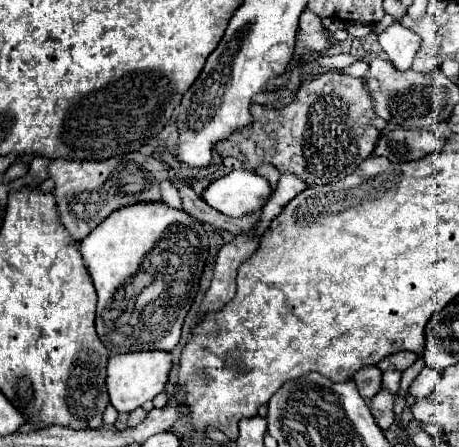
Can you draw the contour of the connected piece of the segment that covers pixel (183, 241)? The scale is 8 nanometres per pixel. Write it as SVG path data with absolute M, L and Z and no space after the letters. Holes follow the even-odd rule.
M161 201L137 203L111 213L81 241L79 249L99 295L95 325L107 351L111 355L151 349L171 351L179 343L183 319L197 295L199 277L207 261L209 237L203 225L183 209L173 209ZM149 251L153 251L151 269L155 271L153 263L161 263L159 275L165 285L153 303L137 307L139 289L133 287L133 277L141 273ZM165 261L169 261L169 269Z

